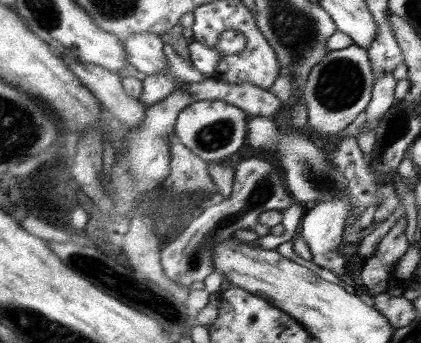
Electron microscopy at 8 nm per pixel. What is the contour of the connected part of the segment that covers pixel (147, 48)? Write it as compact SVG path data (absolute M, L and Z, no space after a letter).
M150 32L135 33L121 40L128 64L147 76L168 72L168 62L163 54L164 42L160 35Z

